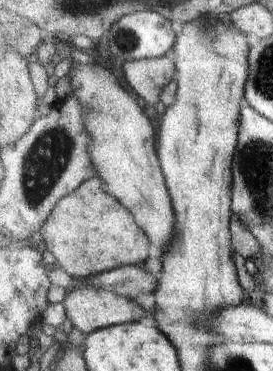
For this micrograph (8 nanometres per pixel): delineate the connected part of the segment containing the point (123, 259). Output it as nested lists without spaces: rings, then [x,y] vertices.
[[[98,177],[66,196],[43,227],[42,245],[57,259],[57,266],[76,279],[90,279],[127,265],[145,265],[155,249],[133,212],[113,196]]]

